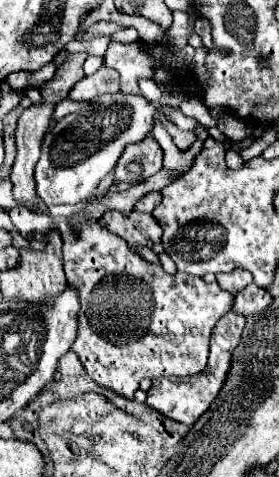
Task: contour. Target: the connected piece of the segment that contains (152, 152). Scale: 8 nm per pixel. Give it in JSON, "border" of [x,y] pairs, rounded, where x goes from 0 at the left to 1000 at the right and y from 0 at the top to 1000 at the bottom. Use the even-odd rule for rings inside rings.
{"border":[[[520,289],[498,302],[462,302],[434,323],[405,361],[412,382],[498,386],[584,352],[584,314],[556,289]]]}

